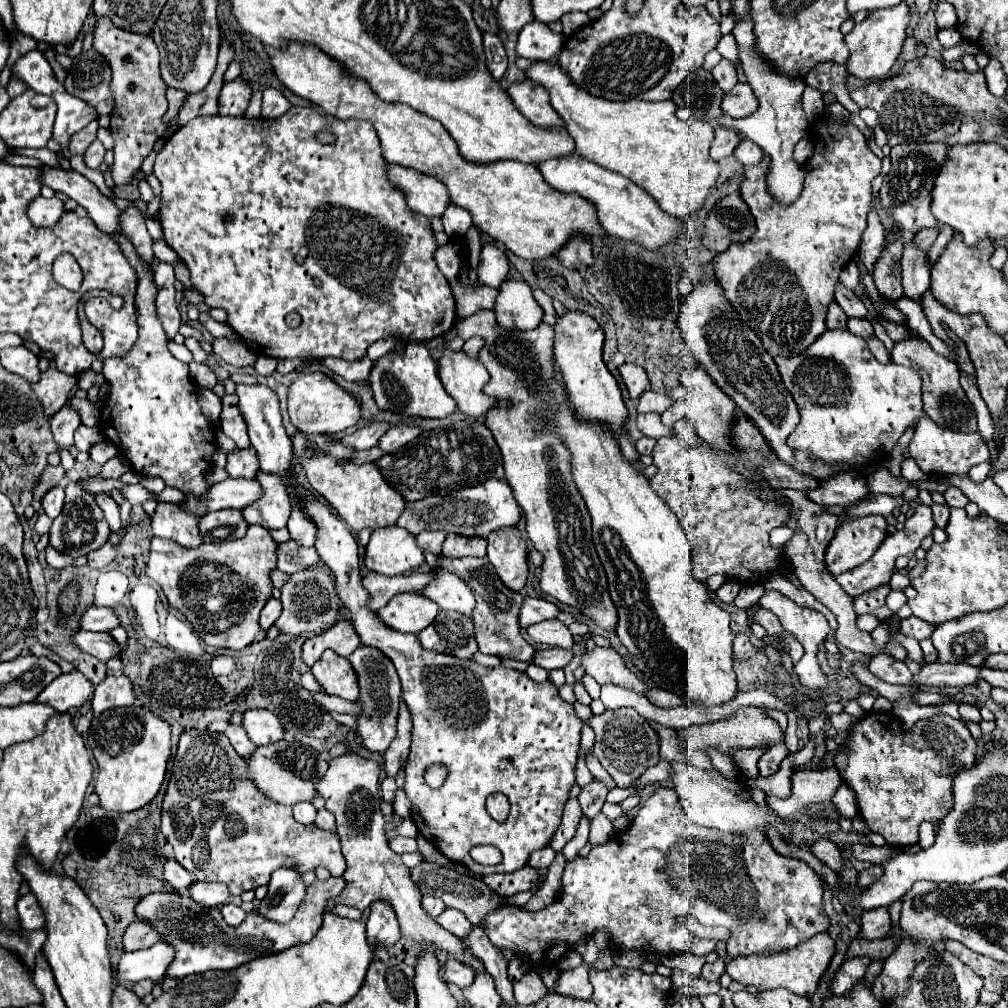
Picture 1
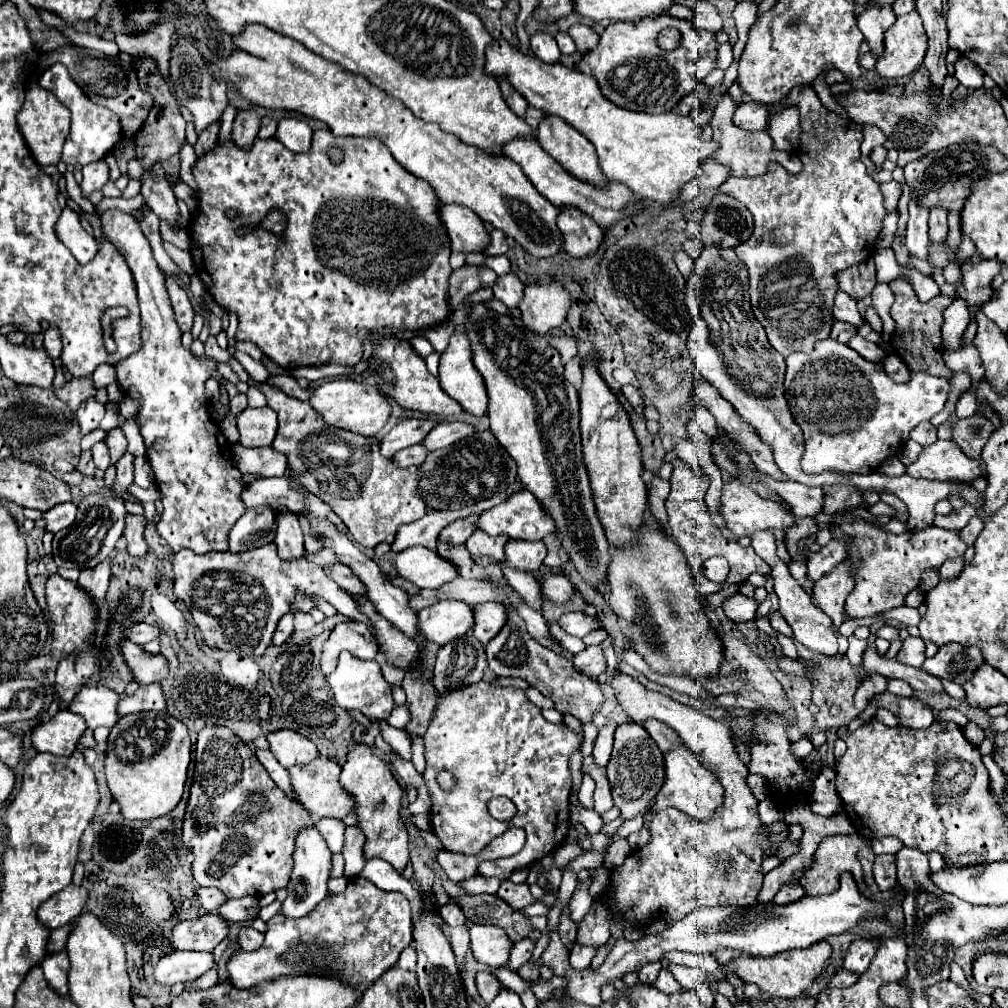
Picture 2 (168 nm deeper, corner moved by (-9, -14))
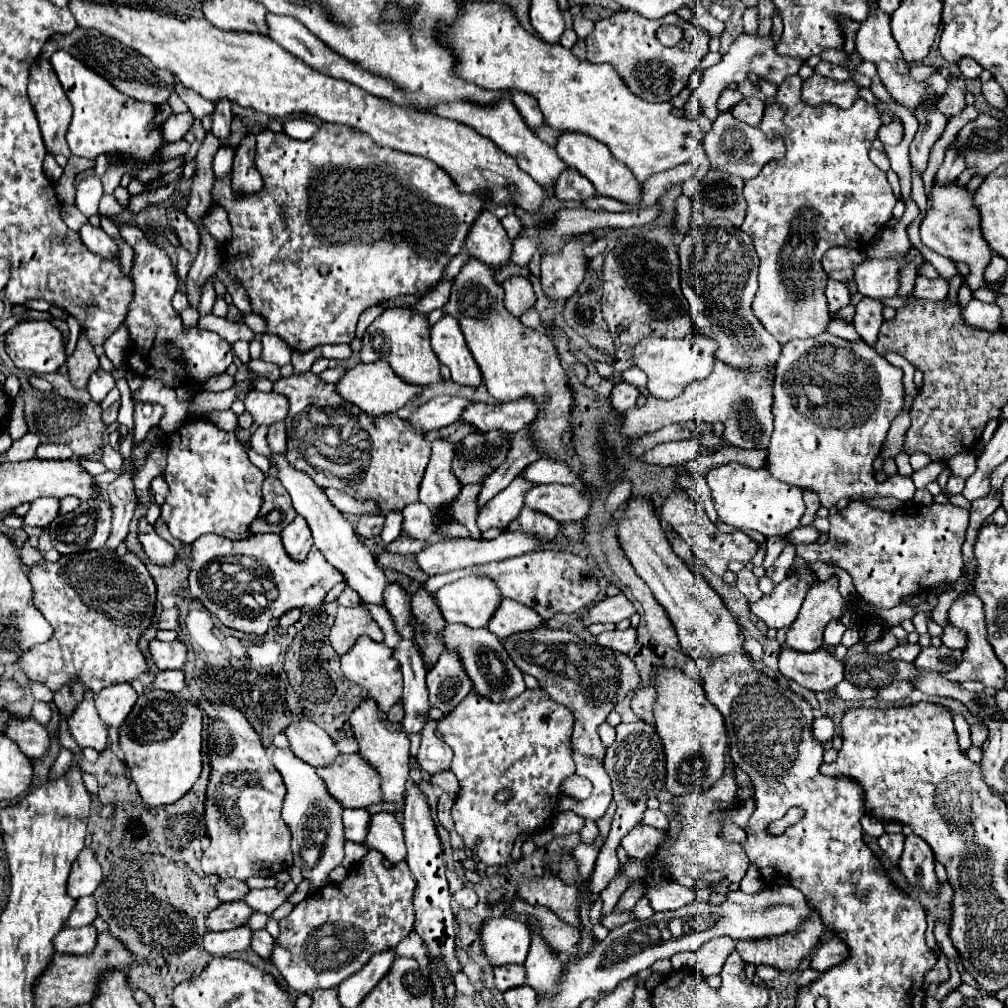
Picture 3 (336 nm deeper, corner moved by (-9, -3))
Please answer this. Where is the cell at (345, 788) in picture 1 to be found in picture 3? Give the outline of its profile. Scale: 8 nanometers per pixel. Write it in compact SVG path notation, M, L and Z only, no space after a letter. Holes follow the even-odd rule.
M364 699L350 715L350 725L354 731L354 737L360 745L360 755L368 759L382 777L382 791L384 791L384 803L394 803L398 811L402 811L404 805L404 787L408 781L408 759L410 759L410 739L404 731L390 731L382 723L382 713L374 699Z

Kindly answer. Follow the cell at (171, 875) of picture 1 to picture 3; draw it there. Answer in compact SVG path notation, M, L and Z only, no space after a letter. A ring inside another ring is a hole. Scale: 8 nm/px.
M222 879L222 883L216 887L216 893L222 901L240 901L248 893L248 885L236 879Z

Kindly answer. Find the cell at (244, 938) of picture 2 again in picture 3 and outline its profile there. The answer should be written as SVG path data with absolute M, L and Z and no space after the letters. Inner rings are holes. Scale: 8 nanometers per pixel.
M258 929L256 935L252 937L252 949L254 953L258 953L262 959L270 959L272 957L272 949L274 949L274 939L266 929Z

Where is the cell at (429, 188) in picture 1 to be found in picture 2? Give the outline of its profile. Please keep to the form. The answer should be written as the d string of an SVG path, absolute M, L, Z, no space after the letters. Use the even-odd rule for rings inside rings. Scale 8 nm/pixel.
M440 204L438 216L446 228L452 250L482 252L488 246L490 236L482 220L470 208L460 204Z

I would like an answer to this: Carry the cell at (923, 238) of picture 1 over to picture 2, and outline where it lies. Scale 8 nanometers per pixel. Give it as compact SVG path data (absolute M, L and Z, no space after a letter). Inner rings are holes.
M940 208L930 210L930 222L928 224L930 224L930 230L928 230L930 240L934 244L942 244L948 236L948 222L946 222L944 210L940 210Z

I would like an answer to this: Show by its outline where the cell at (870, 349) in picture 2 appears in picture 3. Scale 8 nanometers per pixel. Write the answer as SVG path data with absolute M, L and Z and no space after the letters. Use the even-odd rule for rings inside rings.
M830 319L826 331L832 333L832 335L836 335L836 337L848 339L848 341L856 341L856 339L860 339L860 335L858 335L856 329L852 327L852 323L846 323L846 321L842 321L842 319Z

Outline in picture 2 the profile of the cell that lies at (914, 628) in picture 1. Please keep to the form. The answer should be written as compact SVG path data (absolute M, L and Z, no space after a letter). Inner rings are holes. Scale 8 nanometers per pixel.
M910 636L910 638L906 638L906 640L902 642L902 648L900 648L900 652L898 652L896 658L898 658L902 664L920 668L922 662L926 660L924 650L926 650L924 640L922 640L922 638L912 638L912 636Z

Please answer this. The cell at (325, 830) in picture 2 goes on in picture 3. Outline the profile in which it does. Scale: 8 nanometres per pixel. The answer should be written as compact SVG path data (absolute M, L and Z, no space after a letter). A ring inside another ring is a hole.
M346 809L344 811L344 837L346 841L356 841L362 843L364 837L368 835L370 827L370 813L366 809Z

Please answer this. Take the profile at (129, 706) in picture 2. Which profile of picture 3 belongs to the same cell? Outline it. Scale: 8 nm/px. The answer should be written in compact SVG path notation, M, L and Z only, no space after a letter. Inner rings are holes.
M160 671L154 679L154 687L162 689L162 691L170 691L170 693L178 693L186 687L184 681L184 673L182 671Z

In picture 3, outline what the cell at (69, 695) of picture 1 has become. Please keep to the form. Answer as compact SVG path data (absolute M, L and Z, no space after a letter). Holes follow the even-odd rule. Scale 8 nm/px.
M112 685L100 691L100 695L94 695L96 709L106 725L120 729L126 721L128 713L132 711L134 703L138 699L138 693L132 689L132 685Z

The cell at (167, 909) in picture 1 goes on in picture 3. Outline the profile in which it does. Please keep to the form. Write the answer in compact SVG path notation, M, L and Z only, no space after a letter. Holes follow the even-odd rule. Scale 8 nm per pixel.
M370 849L362 863L352 869L342 883L322 887L320 891L312 893L312 897L298 903L288 917L280 919L280 937L270 961L278 967L292 993L312 993L316 989L338 987L348 975L360 971L360 967L364 967L364 963L368 963L376 951L396 947L400 939L414 929L414 887L416 881L412 879L406 861L388 869L380 851ZM324 925L332 925L334 935L322 935Z

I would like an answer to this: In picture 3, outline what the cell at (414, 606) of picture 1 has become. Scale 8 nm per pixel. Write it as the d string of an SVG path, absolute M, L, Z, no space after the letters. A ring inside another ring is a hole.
M468 575L436 591L436 601L448 623L486 627L502 601L502 593L494 579Z

